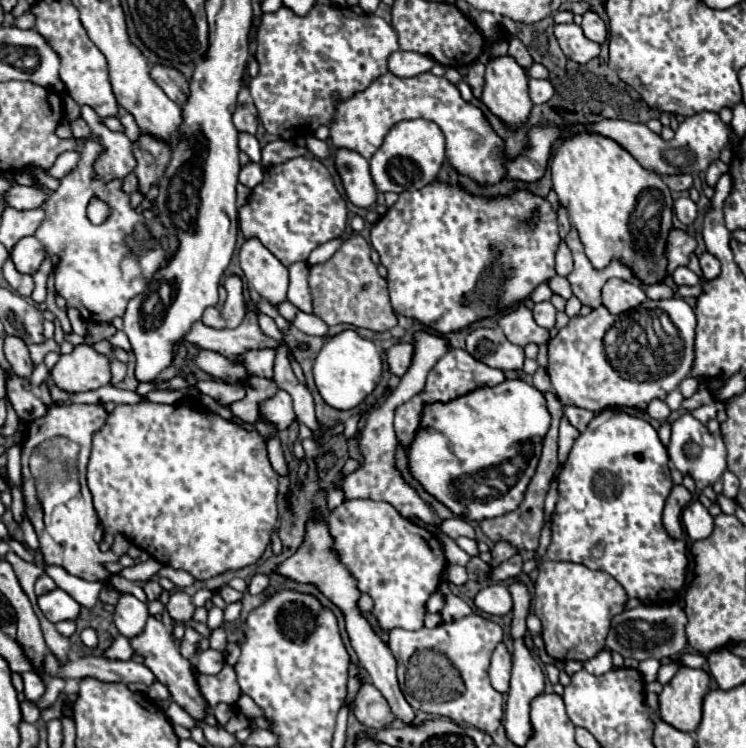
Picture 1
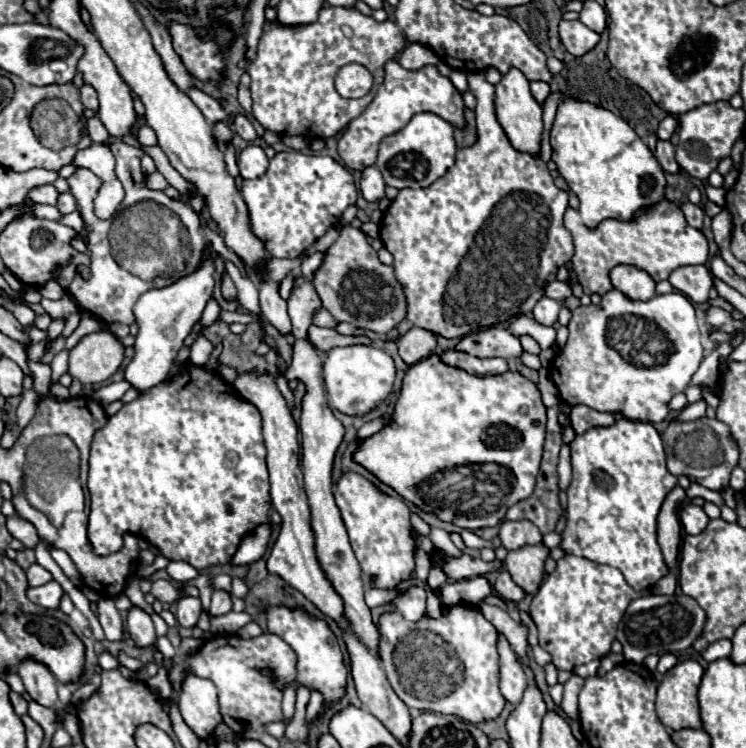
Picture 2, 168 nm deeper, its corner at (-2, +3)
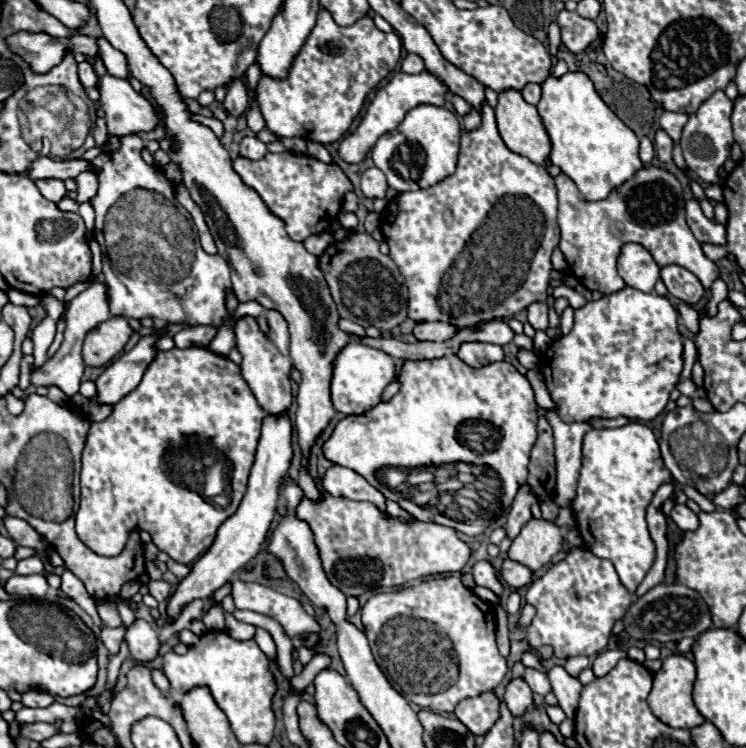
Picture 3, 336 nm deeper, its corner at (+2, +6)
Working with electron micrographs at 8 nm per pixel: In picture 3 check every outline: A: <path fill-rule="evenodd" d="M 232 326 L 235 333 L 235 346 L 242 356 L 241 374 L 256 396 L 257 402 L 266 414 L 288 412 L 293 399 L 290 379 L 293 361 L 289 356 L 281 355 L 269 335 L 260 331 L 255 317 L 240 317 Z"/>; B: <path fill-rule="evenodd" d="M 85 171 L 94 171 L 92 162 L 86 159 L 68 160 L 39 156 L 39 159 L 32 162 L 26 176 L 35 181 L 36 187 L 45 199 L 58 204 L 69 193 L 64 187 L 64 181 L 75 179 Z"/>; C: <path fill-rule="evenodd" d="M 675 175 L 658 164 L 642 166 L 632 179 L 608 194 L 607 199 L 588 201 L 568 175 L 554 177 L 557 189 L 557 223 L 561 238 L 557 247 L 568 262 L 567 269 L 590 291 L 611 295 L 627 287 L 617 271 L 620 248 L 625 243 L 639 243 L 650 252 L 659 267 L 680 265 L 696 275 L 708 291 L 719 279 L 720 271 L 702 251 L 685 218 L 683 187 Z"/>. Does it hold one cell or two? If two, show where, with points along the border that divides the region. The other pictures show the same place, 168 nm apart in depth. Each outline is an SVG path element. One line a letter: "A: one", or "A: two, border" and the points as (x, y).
A: one
B: two, border (35, 181), (38, 178), (59, 178), (63, 181)
C: one

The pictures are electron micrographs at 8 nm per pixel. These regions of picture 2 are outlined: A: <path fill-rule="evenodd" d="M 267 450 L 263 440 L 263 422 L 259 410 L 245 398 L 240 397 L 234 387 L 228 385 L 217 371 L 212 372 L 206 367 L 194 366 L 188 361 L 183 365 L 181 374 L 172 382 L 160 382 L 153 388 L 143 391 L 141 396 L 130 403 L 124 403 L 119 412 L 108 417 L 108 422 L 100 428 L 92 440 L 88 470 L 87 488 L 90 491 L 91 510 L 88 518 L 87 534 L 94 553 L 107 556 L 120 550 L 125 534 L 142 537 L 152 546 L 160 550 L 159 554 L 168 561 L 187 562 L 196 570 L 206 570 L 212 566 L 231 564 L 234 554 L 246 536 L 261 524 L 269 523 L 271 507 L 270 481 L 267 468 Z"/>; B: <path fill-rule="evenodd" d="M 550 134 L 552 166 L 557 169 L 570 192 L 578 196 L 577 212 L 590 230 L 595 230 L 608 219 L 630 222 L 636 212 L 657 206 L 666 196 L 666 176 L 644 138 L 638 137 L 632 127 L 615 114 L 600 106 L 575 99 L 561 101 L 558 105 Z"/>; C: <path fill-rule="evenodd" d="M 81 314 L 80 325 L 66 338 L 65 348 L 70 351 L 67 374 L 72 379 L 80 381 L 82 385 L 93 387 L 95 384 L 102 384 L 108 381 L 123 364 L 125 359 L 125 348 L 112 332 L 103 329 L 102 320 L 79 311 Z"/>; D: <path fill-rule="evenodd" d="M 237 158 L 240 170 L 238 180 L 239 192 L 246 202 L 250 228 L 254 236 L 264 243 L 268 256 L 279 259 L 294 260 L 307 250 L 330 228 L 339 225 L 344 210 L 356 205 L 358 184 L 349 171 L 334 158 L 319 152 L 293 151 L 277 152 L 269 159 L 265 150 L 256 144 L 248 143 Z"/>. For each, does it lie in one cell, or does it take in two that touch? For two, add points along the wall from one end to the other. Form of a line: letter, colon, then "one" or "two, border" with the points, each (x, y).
A: one
B: one
C: two, border (103, 329), (84, 335), (71, 350)
D: two, border (269, 159), (267, 168), (260, 175), (251, 179), (240, 179)

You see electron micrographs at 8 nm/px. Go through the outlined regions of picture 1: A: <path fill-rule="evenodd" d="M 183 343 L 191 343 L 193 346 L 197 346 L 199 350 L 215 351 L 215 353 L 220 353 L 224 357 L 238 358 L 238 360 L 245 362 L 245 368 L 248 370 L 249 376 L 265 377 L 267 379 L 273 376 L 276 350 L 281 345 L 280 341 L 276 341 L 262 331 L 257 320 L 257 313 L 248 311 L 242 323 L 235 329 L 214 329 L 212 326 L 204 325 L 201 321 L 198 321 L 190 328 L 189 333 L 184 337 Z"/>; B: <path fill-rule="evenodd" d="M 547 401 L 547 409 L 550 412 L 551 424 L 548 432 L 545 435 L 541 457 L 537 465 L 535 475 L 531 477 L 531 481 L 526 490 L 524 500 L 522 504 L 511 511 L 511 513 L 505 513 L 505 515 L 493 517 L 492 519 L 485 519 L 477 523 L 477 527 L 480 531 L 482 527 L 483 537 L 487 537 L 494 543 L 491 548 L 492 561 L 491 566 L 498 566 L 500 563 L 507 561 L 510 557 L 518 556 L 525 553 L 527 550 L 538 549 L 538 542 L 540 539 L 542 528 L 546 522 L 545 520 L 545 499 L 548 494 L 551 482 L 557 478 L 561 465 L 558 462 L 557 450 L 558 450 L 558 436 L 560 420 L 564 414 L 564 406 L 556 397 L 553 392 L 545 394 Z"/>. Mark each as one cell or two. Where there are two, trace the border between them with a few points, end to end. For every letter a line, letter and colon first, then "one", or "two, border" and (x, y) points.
A: two, border (275, 350), (273, 348), (252, 349), (236, 357)
B: two, border (494, 544), (501, 539), (507, 540), (522, 553)

